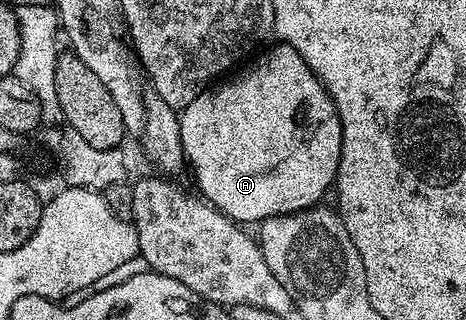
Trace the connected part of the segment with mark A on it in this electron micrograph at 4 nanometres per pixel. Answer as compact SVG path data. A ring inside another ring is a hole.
M281 42L275 43L275 45L275 48L267 47L265 49L267 52L247 72L242 72L239 76L231 75L226 78L231 78L231 80L223 79L221 82L205 88L199 96L192 98L192 102L188 102L186 108L181 109L178 118L180 122L180 142L182 143L182 149L186 152L189 171L194 171L194 180L198 183L199 188L197 191L201 193L206 203L214 205L229 220L233 220L242 226L254 226L273 216L280 216L283 212L299 212L325 201L322 199L325 198L326 191L331 191L334 188L334 180L338 176L338 167L340 166L342 127L332 98L327 94L325 86L318 80L318 75L308 66L308 62L304 62L304 58L300 58L300 54L296 54L296 50L292 50L292 46Z

